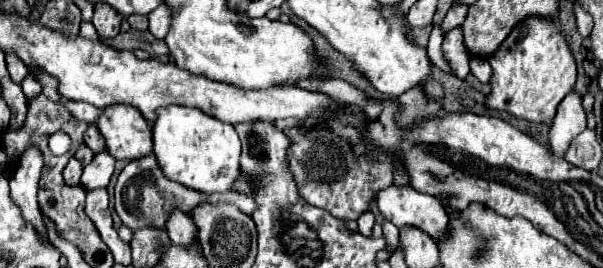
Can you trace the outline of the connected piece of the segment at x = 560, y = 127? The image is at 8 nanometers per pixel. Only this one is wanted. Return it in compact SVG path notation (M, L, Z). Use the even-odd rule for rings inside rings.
M573 91L569 93L551 123L549 129L549 151L553 157L565 157L565 153L571 147L571 141L587 129L585 111L581 107L581 97Z

